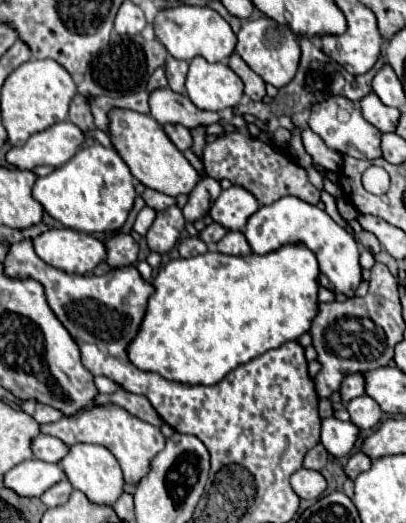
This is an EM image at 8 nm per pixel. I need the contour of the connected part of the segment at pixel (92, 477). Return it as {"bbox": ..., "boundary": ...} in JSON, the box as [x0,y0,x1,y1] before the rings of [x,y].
{"bbox":[59,443,123,505],"boundary":[[[77,443],[71,445],[67,455],[59,461],[59,465],[63,467],[65,475],[69,477],[71,485],[79,491],[83,491],[89,501],[99,503],[99,505],[113,505],[119,497],[119,493],[123,493],[123,473],[121,467],[117,463],[117,459],[113,457],[111,451],[107,451],[101,445],[89,445],[89,443]]]}

